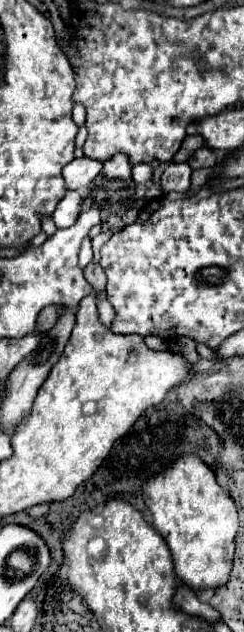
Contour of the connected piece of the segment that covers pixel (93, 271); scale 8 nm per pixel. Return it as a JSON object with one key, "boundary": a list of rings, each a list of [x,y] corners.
{"boundary":[[[95,263],[87,265],[87,269],[85,269],[85,279],[89,281],[89,285],[91,285],[101,297],[105,297],[105,283],[107,283],[107,277],[105,277],[105,273],[101,271],[99,265],[95,265]]]}

